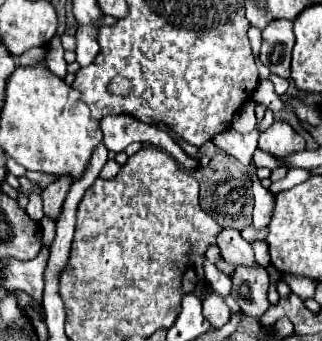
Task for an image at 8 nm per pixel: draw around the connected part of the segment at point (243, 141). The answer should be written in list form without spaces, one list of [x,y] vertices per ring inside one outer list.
[[[229,127],[221,135],[217,135],[213,139],[213,143],[219,149],[223,149],[227,155],[231,155],[237,161],[241,161],[247,167],[247,175],[253,177],[253,171],[249,169],[249,165],[253,163],[253,153],[257,149],[257,137],[259,137],[259,131],[257,129],[253,133],[249,133],[249,135],[241,135],[241,133],[237,133],[235,129]]]

